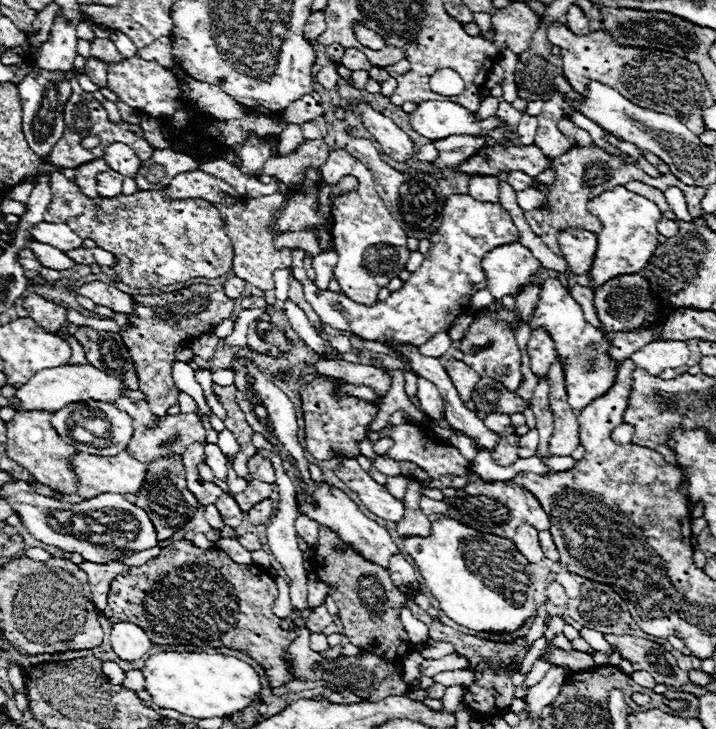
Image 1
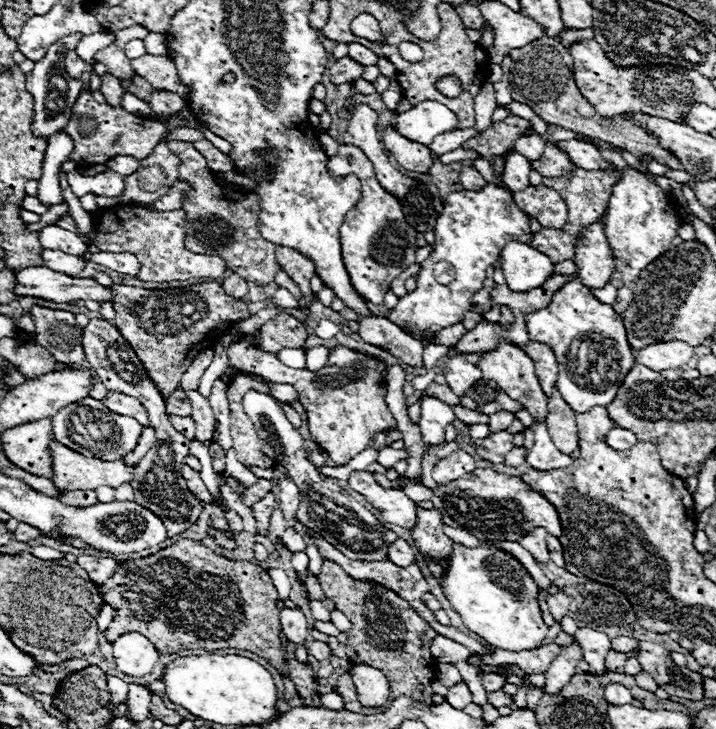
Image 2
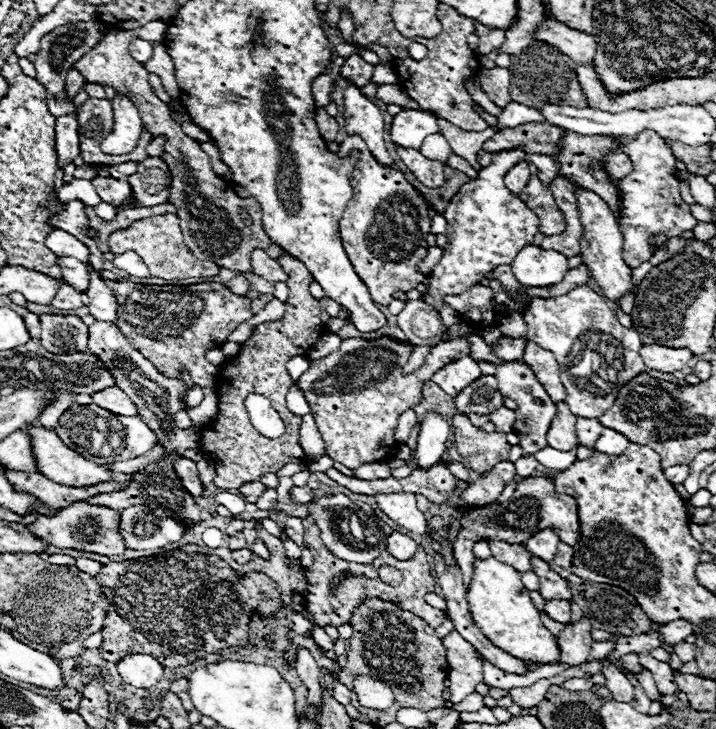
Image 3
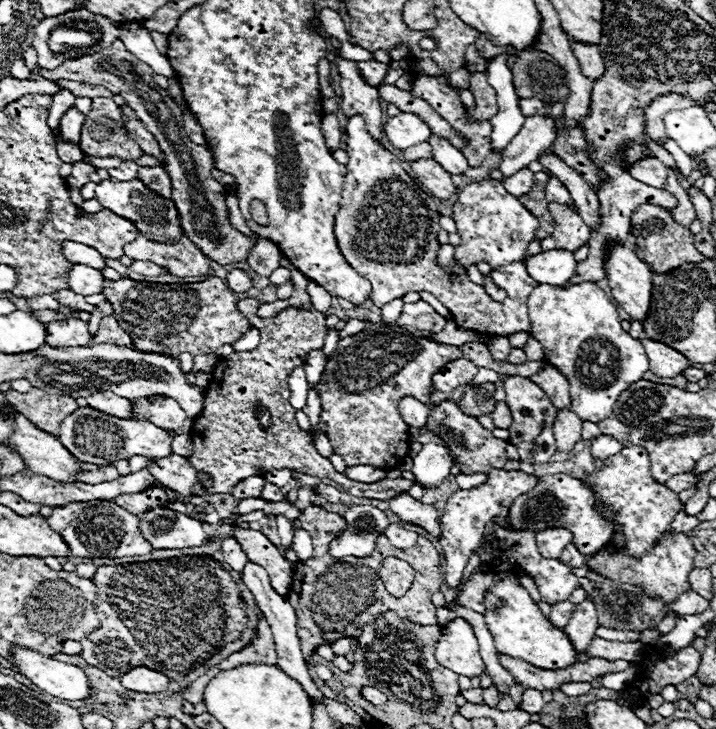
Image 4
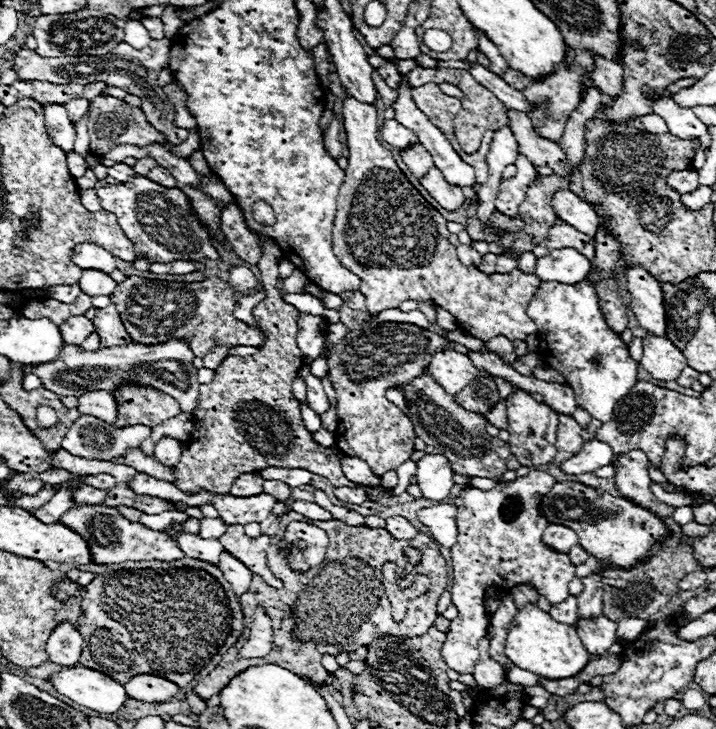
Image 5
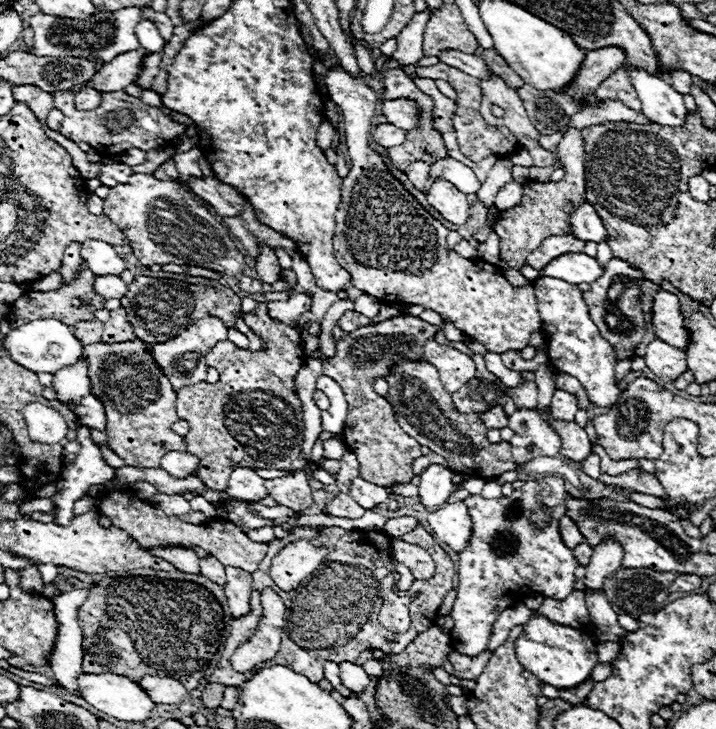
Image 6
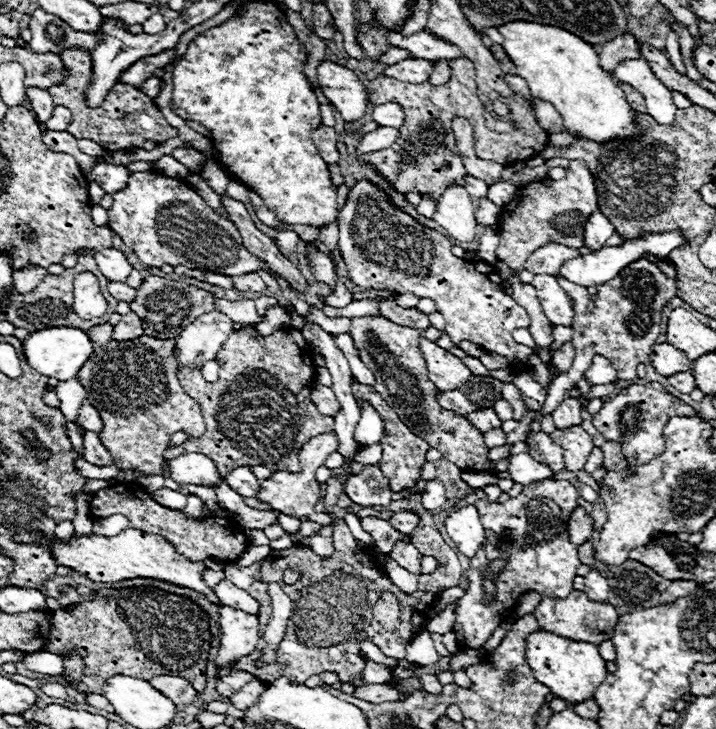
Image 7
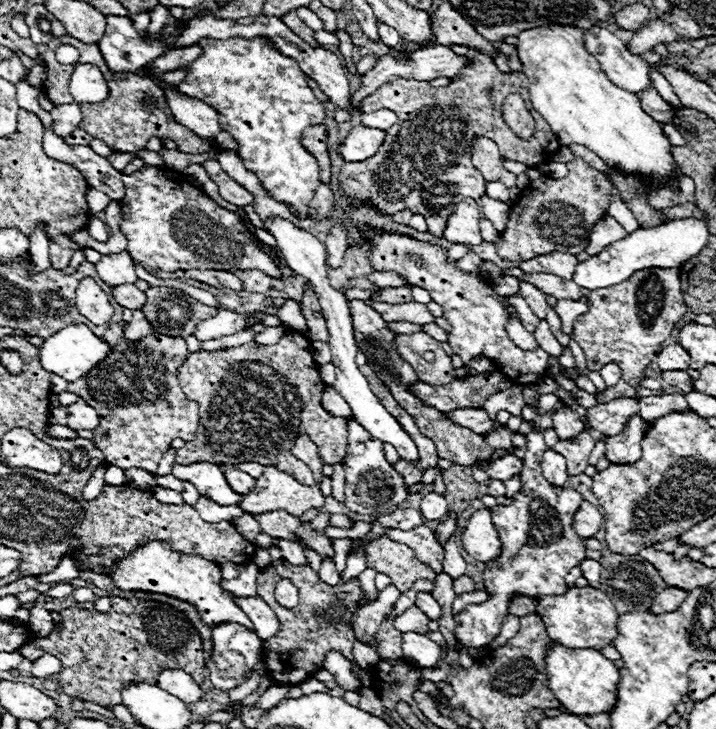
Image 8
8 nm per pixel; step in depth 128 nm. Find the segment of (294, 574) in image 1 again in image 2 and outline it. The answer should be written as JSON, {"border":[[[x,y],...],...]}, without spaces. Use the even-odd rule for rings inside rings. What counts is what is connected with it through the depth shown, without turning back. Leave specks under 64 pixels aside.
{"border":[[[280,480],[280,508],[286,518],[294,518],[300,504],[300,488],[290,480]],[[284,608],[280,612],[280,622],[282,632],[296,646],[296,660],[308,664],[308,648],[306,648],[306,636],[310,630],[308,614],[302,608]]]}

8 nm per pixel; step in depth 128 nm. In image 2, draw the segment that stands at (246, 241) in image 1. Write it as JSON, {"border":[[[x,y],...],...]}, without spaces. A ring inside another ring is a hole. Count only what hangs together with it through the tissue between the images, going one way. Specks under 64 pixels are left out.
{"border":[[[168,142],[168,148],[180,156],[178,180],[188,182],[194,190],[184,194],[182,210],[186,212],[186,248],[198,254],[220,256],[226,260],[228,270],[236,272],[248,282],[256,282],[264,286],[274,280],[274,274],[282,270],[276,264],[276,244],[264,240],[258,232],[258,196],[256,194],[240,194],[232,188],[220,184],[218,176],[212,176],[212,170],[206,164],[206,158],[194,148],[192,142]]]}

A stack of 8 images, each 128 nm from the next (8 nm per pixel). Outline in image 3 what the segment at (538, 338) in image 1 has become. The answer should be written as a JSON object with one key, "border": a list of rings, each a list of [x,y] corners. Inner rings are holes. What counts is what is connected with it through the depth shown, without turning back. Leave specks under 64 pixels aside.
{"border":[[[526,342],[526,352],[524,352],[524,362],[532,368],[536,378],[546,386],[548,394],[552,396],[552,402],[564,402],[566,398],[566,388],[560,380],[560,366],[548,350],[542,350],[534,342]]]}

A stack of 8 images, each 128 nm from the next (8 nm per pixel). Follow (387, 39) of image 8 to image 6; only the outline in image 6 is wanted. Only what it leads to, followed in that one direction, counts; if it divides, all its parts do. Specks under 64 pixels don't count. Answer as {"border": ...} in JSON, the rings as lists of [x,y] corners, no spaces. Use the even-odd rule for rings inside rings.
{"border":[[[442,50],[438,54],[440,62],[448,64],[448,66],[454,66],[454,68],[460,68],[476,78],[488,78],[488,72],[486,72],[486,64],[480,56],[476,54],[466,54],[466,52],[460,52],[460,50]]]}

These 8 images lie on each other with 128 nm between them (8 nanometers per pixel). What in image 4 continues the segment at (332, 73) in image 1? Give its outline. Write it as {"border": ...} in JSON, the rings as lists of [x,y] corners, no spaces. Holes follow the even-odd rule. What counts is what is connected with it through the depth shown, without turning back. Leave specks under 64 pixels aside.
{"border":[[[370,60],[370,62],[358,62],[360,64],[360,74],[364,76],[364,80],[368,80],[368,84],[382,84],[384,76],[388,72],[388,64]]]}

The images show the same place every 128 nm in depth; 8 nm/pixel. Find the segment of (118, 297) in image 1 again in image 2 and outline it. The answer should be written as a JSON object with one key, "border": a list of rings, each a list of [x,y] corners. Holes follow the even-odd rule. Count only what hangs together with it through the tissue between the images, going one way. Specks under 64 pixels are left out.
{"border":[[[44,266],[22,268],[16,272],[16,296],[34,296],[48,302],[70,300],[112,300],[112,288],[98,284],[92,278],[72,278]]]}

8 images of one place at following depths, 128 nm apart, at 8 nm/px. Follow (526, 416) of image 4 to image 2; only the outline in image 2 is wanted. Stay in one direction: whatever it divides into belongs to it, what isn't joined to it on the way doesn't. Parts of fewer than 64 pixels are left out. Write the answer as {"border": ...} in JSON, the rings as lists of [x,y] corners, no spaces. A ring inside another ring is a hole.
{"border":[[[500,344],[494,352],[486,352],[486,354],[480,354],[480,362],[478,362],[478,368],[482,368],[482,376],[484,378],[490,378],[490,380],[496,380],[496,384],[508,392],[508,396],[512,400],[518,400],[522,404],[522,408],[534,418],[532,422],[532,430],[540,424],[540,422],[546,422],[548,418],[548,398],[546,394],[542,392],[540,388],[540,382],[534,374],[534,364],[532,360],[524,354],[522,348],[518,346],[512,346],[512,344]]]}

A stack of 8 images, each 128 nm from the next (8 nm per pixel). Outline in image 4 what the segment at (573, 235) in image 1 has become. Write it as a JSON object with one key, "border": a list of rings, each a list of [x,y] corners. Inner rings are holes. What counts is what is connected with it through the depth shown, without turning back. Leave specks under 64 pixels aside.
{"border":[[[544,152],[538,156],[538,162],[552,174],[556,176],[570,192],[576,208],[578,208],[578,214],[580,218],[590,226],[590,228],[596,228],[598,226],[598,218],[600,218],[600,202],[598,202],[598,196],[596,196],[596,190],[590,188],[586,184],[586,180],[574,170],[570,168],[568,164],[564,164],[562,158],[558,158],[556,154],[552,152]],[[628,246],[612,248],[606,272],[616,302],[638,322],[644,322],[652,298],[652,272]]]}

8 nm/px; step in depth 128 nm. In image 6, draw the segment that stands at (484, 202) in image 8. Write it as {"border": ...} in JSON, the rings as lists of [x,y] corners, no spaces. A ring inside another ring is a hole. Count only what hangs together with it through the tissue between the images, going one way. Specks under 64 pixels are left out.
{"border":[[[446,158],[442,162],[432,164],[430,178],[426,180],[426,186],[424,186],[422,192],[428,194],[428,190],[432,188],[434,180],[438,180],[438,178],[456,184],[456,188],[460,188],[460,192],[464,192],[464,194],[476,194],[480,190],[480,182],[474,176],[474,172],[468,166],[464,166],[462,162],[454,160],[454,158]]]}

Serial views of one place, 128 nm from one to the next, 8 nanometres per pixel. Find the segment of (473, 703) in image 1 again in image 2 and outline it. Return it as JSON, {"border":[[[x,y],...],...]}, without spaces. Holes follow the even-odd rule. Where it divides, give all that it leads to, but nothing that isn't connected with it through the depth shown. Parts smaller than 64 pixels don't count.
{"border":[[[296,522],[296,532],[300,534],[300,536],[310,536],[312,540],[314,540],[314,544],[318,546],[318,552],[320,552],[320,556],[324,558],[324,560],[330,560],[330,562],[334,562],[334,564],[340,564],[342,568],[344,568],[344,572],[348,574],[348,576],[352,576],[354,580],[368,580],[368,582],[374,582],[374,584],[380,584],[380,586],[384,586],[384,588],[388,588],[388,590],[392,590],[392,592],[396,592],[402,600],[406,600],[408,604],[412,604],[412,608],[416,608],[416,612],[420,612],[420,616],[424,616],[424,620],[428,620],[428,624],[438,632],[438,634],[444,634],[444,636],[448,636],[448,638],[452,638],[452,640],[456,640],[456,642],[460,642],[460,644],[464,644],[470,652],[480,652],[480,654],[484,654],[486,652],[486,648],[482,646],[482,644],[478,644],[476,640],[472,640],[468,634],[464,634],[464,632],[460,632],[460,630],[456,630],[456,628],[452,628],[452,626],[444,626],[444,624],[440,624],[438,620],[436,620],[436,616],[434,616],[434,612],[432,610],[428,610],[426,608],[426,604],[422,602],[422,594],[424,592],[428,592],[428,582],[426,582],[426,578],[424,578],[424,574],[422,574],[422,570],[420,570],[420,566],[416,564],[416,562],[412,562],[410,566],[406,566],[406,568],[400,568],[400,566],[396,566],[396,564],[392,564],[390,560],[380,560],[380,562],[364,562],[364,560],[350,560],[350,558],[346,558],[338,548],[334,548],[332,544],[328,544],[326,540],[322,540],[320,538],[320,534],[316,534],[314,530],[310,530],[310,528],[306,528],[304,524],[300,524],[300,522]]]}

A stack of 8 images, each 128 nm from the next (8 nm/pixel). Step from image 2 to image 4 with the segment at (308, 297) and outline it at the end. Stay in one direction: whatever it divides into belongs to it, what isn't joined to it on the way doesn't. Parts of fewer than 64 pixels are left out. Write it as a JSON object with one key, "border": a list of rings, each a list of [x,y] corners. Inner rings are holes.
{"border":[[[244,298],[238,302],[238,310],[254,328],[262,332],[260,344],[256,350],[236,352],[218,360],[212,372],[212,380],[206,388],[204,408],[200,416],[194,418],[194,424],[190,428],[194,450],[186,460],[192,464],[192,468],[196,468],[196,472],[204,472],[212,478],[210,488],[202,488],[202,484],[196,482],[192,494],[230,494],[240,480],[248,476],[264,476],[266,472],[278,468],[292,468],[296,472],[318,476],[322,480],[334,480],[342,492],[358,498],[390,500],[402,492],[408,492],[408,488],[414,484],[412,480],[384,478],[374,484],[354,482],[346,474],[338,472],[328,458],[318,454],[312,436],[306,434],[296,422],[294,408],[290,406],[288,376],[296,366],[304,364],[308,352],[320,350],[324,346],[326,316],[314,308],[308,312],[286,308],[272,318],[260,318],[257,316],[259,306],[255,298]],[[256,406],[262,406],[272,414],[272,426],[268,430],[260,428]]]}

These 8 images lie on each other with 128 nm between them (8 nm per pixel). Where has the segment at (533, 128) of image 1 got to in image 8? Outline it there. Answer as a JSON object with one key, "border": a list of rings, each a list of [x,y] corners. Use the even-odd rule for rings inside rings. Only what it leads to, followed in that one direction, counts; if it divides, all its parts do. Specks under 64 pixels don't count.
{"border":[[[604,216],[604,218],[600,218],[596,224],[594,224],[594,228],[592,228],[592,232],[590,232],[590,244],[588,244],[588,248],[586,248],[586,252],[588,252],[588,256],[596,256],[596,254],[600,254],[606,246],[610,246],[612,242],[618,242],[618,240],[622,240],[622,238],[626,238],[630,232],[626,232],[624,228],[622,228],[622,224],[618,224],[614,218],[610,218],[610,216]]]}

